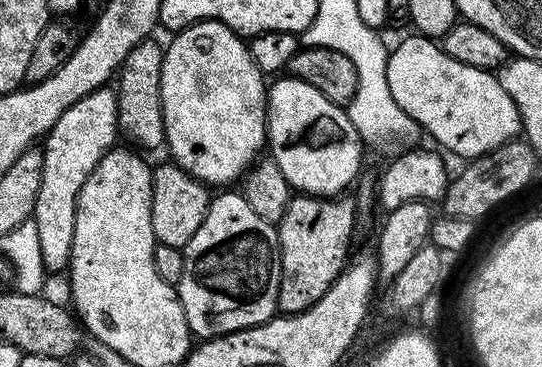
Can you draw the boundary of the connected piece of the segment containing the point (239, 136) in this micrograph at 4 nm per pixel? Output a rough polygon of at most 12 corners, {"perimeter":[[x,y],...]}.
{"perimeter":[[216,19],[165,48],[169,158],[234,185],[267,146],[267,80]]}

